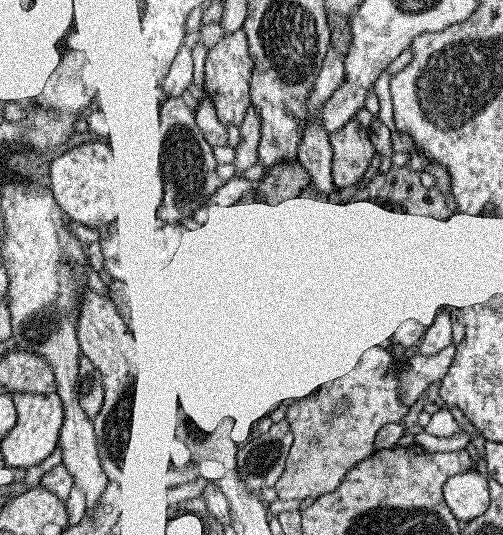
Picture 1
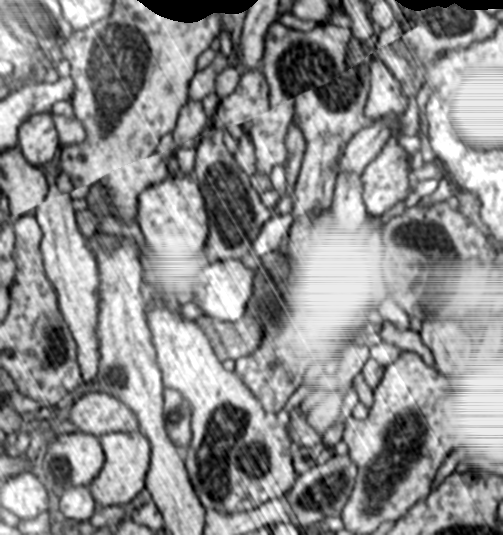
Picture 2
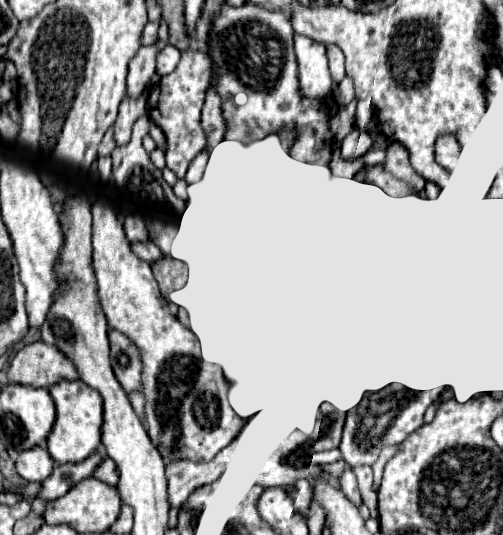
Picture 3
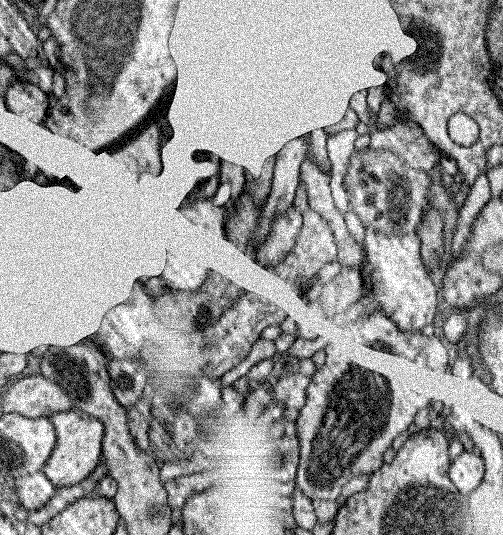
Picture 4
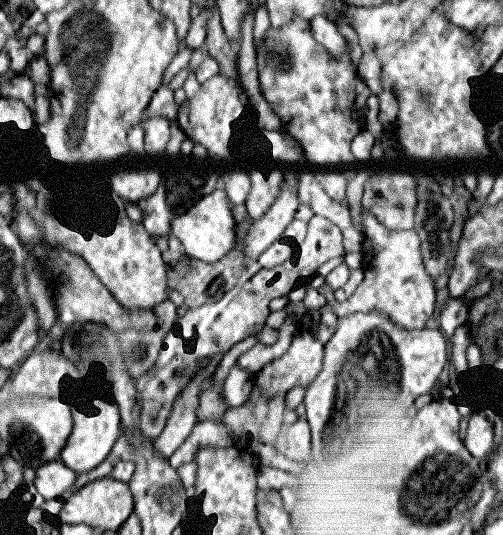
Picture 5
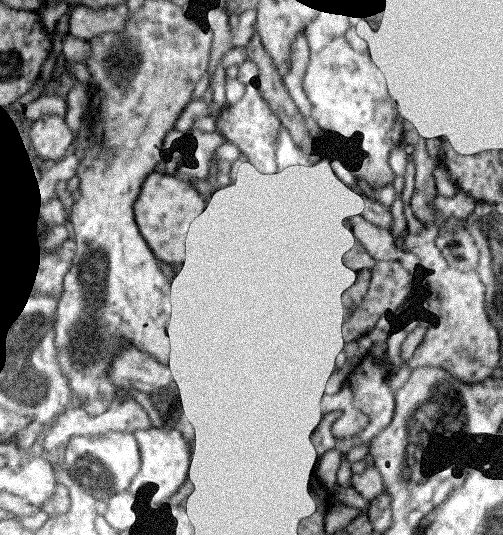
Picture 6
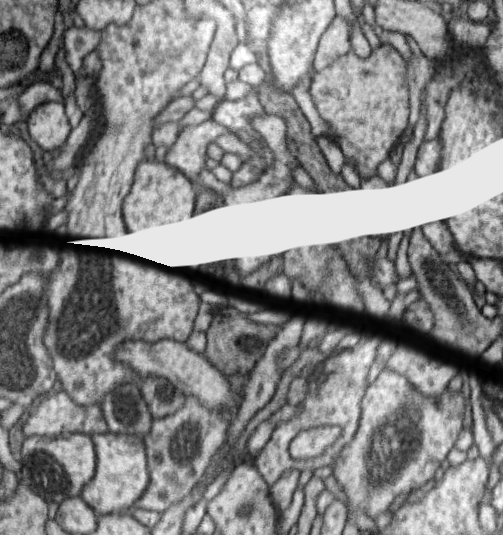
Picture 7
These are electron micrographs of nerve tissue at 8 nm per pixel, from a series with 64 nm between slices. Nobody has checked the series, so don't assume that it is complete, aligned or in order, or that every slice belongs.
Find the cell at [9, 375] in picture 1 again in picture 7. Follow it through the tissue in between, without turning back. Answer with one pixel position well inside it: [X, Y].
[57, 415]

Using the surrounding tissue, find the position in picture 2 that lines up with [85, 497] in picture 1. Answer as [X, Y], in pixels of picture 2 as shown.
[178, 532]

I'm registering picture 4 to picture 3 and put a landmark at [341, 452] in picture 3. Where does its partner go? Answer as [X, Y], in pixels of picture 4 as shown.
[296, 484]

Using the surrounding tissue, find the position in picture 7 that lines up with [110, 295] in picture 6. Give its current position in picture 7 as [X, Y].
[110, 273]

